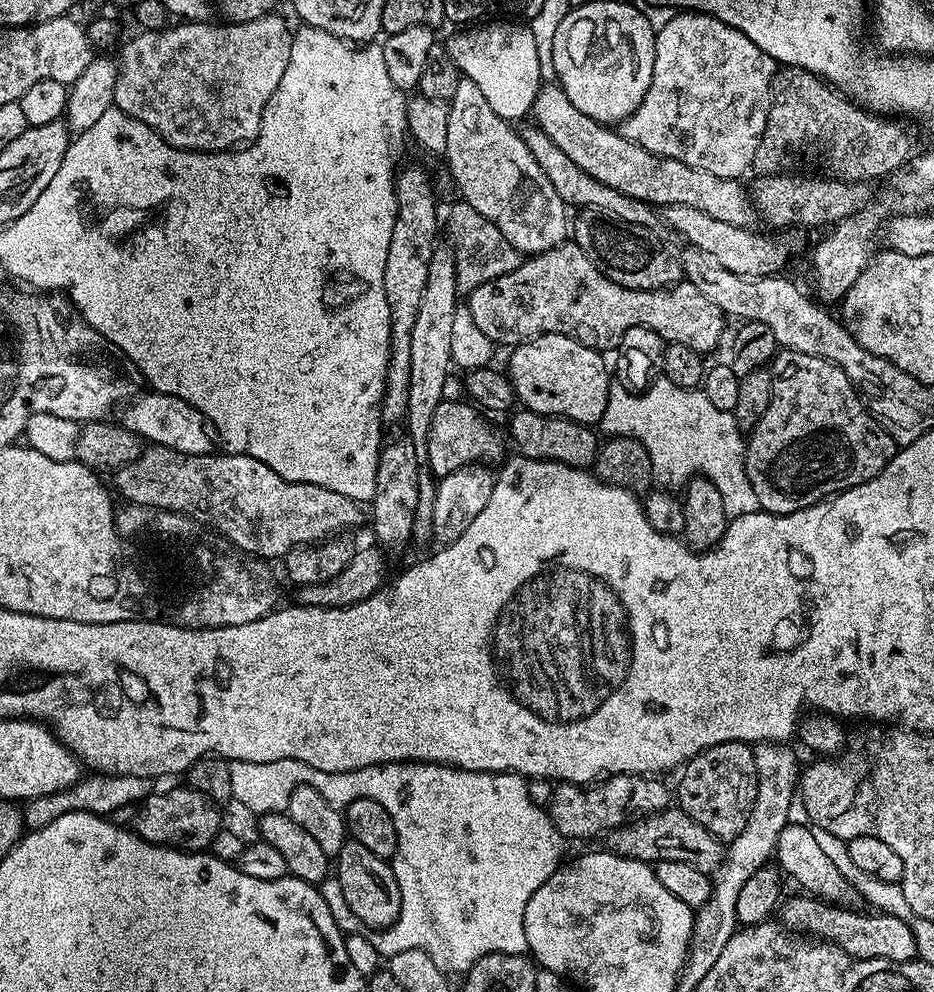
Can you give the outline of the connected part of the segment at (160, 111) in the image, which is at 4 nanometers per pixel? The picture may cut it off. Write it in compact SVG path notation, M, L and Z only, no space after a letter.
M280 14L254 18L250 22L241 24L229 23L224 26L228 28L218 28L215 24L214 22L180 22L177 23L177 28L168 26L159 32L140 30L137 31L137 36L121 50L120 56L118 55L118 82L114 90L115 107L130 114L132 120L150 126L150 130L157 132L170 146L183 148L185 152L227 152L251 144L260 133L266 102L270 102L274 90L278 90L278 82L282 82L282 74L286 74L286 66L294 55L294 36L288 33L288 24Z

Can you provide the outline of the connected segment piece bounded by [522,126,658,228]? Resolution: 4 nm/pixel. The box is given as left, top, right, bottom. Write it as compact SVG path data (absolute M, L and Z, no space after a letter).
M530 126L526 130L523 129L522 135L526 146L530 146L530 154L534 154L538 166L544 171L546 178L550 178L550 186L558 190L565 205L577 204L575 207L580 210L594 208L603 212L605 216L616 216L622 222L630 222L643 228L652 228L655 225L655 220L658 220L655 207L648 204L646 200L635 200L616 189L608 188L602 182L592 178L590 174L584 173L546 136L540 127Z

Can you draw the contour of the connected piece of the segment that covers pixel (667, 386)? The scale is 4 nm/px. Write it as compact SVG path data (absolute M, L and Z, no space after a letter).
M665 376L644 392L632 392L618 382L613 383L608 389L606 414L602 414L599 427L605 428L608 436L625 436L642 442L646 454L650 454L652 478L657 485L676 490L693 476L705 476L718 486L730 518L761 511L754 486L750 486L746 474L746 440L735 415L717 410L703 391L676 386Z

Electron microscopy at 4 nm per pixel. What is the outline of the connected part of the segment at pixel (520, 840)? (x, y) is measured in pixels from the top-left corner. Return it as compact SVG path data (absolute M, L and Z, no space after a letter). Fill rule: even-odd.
M282 758L278 762L230 763L232 800L255 814L284 812L290 794L298 786L309 784L330 802L330 806L346 810L358 798L370 798L386 806L386 814L394 818L396 854L394 867L402 906L396 921L389 928L371 933L374 949L381 957L402 954L402 950L420 948L434 958L445 970L467 970L491 952L528 952L524 915L530 898L556 873L564 856L566 838L554 826L545 809L530 802L528 780L517 772L471 772L447 764L405 762L403 764L375 764L349 772L327 772L312 768L301 760ZM436 940L444 952L436 949Z

